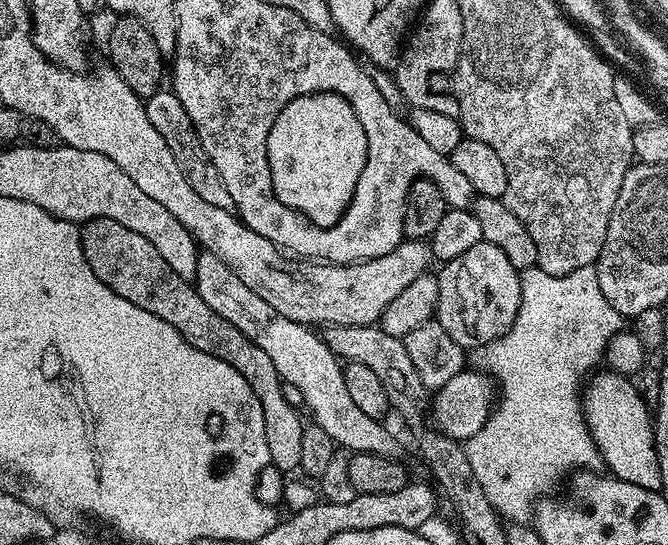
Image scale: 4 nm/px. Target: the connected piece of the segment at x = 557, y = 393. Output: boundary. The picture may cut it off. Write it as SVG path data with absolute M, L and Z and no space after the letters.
M533 266L520 272L520 285L522 286L522 298L518 306L518 318L514 318L514 326L510 326L510 330L506 330L506 334L502 334L502 338L484 344L471 353L471 363L473 360L476 363L473 365L494 381L495 387L498 389L498 399L495 401L492 417L486 422L486 426L482 426L482 430L478 430L478 434L474 434L466 442L468 457L470 458L470 470L474 470L474 478L478 478L478 483L482 485L486 498L492 503L492 507L496 509L497 513L504 518L509 516L507 519L512 522L527 521L533 515L534 502L553 493L550 491L567 474L568 468L596 470L601 467L600 451L596 449L594 438L590 434L587 422L584 421L584 401L580 376L585 375L584 377L587 377L597 367L595 364L599 360L601 363L602 357L608 349L608 343L622 331L626 324L625 317L620 316L618 310L614 310L614 306L610 306L610 302L606 302L606 294L602 294L602 286L598 286L598 274L595 267L574 270L570 274L555 276L554 274L546 274L546 270Z

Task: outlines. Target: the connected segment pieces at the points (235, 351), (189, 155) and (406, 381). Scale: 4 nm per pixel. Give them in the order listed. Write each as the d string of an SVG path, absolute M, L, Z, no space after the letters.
M94 218L83 221L80 228L82 250L86 254L86 262L90 262L90 270L98 274L114 294L126 298L126 302L134 302L142 310L150 310L158 318L170 322L190 346L202 350L202 354L214 354L214 358L222 358L222 362L230 362L246 382L250 382L250 390L258 394L258 402L262 402L265 417L280 416L288 408L288 400L284 397L285 385L280 379L278 370L274 370L274 362L263 352L242 330L234 330L226 318L214 314L206 302L196 293L189 281L183 280L174 270L170 270L166 258L142 238L135 230L122 226L122 222L114 222L114 218Z
M162 88L152 96L147 97L144 109L146 110L147 118L153 123L154 128L158 130L158 134L161 134L162 138L165 139L167 148L174 154L178 164L182 166L190 186L201 195L202 200L213 203L214 206L219 206L222 209L233 211L233 198L230 197L229 190L226 188L225 183L222 182L217 167L209 160L201 140L196 132L193 131L190 116L182 102L178 101L177 96L169 89Z
M338 326L325 327L322 332L326 346L341 361L366 366L382 382L386 394L391 398L390 408L402 419L408 420L412 428L420 428L430 412L430 389L418 378L418 370L414 370L414 362L410 359L403 339L386 334L380 326Z

